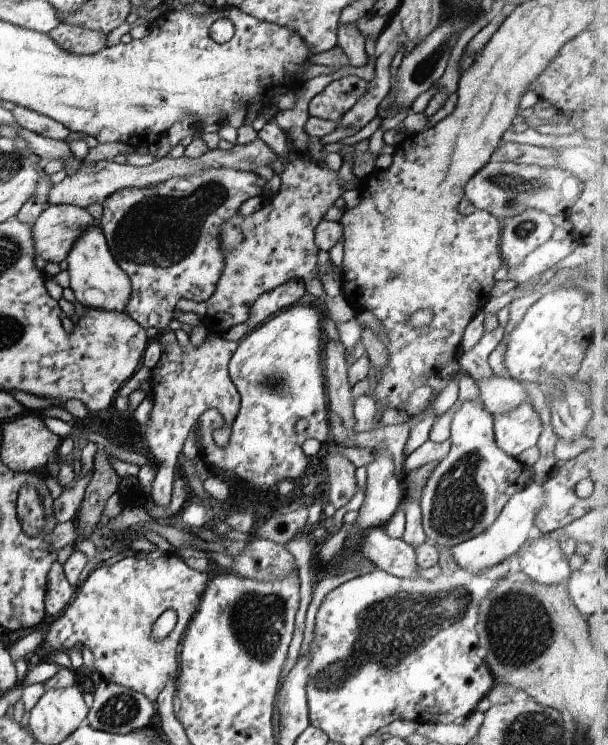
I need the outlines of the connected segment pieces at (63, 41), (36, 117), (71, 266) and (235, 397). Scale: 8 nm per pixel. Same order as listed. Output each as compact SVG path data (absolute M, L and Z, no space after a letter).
M60 23L47 32L60 49L77 55L91 55L106 48L106 35L84 27Z
M18 106L11 110L14 114L18 126L28 129L36 134L51 139L66 140L70 136L71 130L66 128L61 122L56 122L49 116L37 113L29 108Z
M99 226L84 231L65 258L70 276L70 288L75 298L86 309L99 311L124 312L131 299L132 285L130 277L120 268L112 256L104 233Z
M166 328L159 332L156 338L162 347L162 354L158 364L151 369L151 390L153 408L150 422L143 427L144 442L148 444L149 457L159 464L155 470L155 480L151 484L151 500L155 505L168 508L172 497L172 482L174 482L174 466L177 464L178 454L182 452L184 440L188 432L194 429L198 418L208 409L219 410L224 417L225 425L212 432L212 439L220 447L228 444L232 423L236 418L240 397L237 388L231 381L228 363L236 352L238 342L224 339L222 334L215 338L204 339L200 346L189 343L180 346L176 341L175 331Z

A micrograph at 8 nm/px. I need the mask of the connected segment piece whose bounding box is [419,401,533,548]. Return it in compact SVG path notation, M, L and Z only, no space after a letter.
M465 401L456 405L458 410L454 414L451 425L451 449L448 456L438 463L432 476L426 483L426 488L437 488L435 496L424 496L419 502L422 508L424 537L438 547L455 547L471 538L482 534L489 526L494 524L500 511L506 503L519 492L522 492L530 482L533 482L533 470L522 465L517 457L506 454L495 441L493 415L480 404Z

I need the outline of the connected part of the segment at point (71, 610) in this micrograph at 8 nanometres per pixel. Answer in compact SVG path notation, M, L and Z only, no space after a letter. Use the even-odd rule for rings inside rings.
M158 550L151 553L141 553L138 551L133 556L122 558L122 560L113 564L111 567L106 567L102 563L100 566L96 566L95 569L90 573L89 577L82 584L80 584L75 592L75 598L72 602L69 602L69 605L62 613L62 616L50 624L50 630L48 630L46 638L43 638L43 644L40 646L40 648L38 648L37 653L39 653L40 657L46 657L51 651L55 650L67 651L70 650L70 648L87 647L88 650L91 650L94 653L96 669L97 672L102 676L103 680L142 692L146 698L149 698L153 703L156 703L158 695L160 692L162 692L162 689L168 684L168 681L176 676L176 672L178 672L179 649L182 638L184 637L184 632L187 629L189 622L192 620L192 617L195 615L195 612L200 606L201 596L204 594L207 584L208 574L206 571L199 572L188 567L184 563L183 559L174 553L163 553ZM166 610L175 610L177 612L177 623L172 632L170 632L170 634L162 642L157 642L152 635L152 626L154 626L154 622L160 618L160 614L162 614L162 612L166 612Z

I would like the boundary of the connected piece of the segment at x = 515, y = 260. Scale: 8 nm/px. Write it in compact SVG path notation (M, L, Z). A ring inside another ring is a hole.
M525 210L503 222L501 257L508 267L517 267L527 254L550 240L552 216L541 210Z

